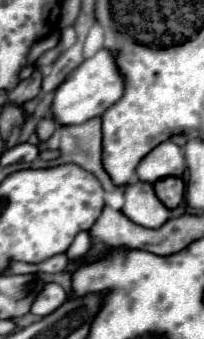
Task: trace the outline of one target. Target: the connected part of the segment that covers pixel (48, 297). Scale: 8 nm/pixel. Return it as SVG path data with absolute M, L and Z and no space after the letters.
M46 283L44 289L42 289L42 291L38 293L38 297L34 299L30 313L44 317L44 315L56 311L66 299L68 299L68 293L66 293L60 285L56 285L56 283Z

